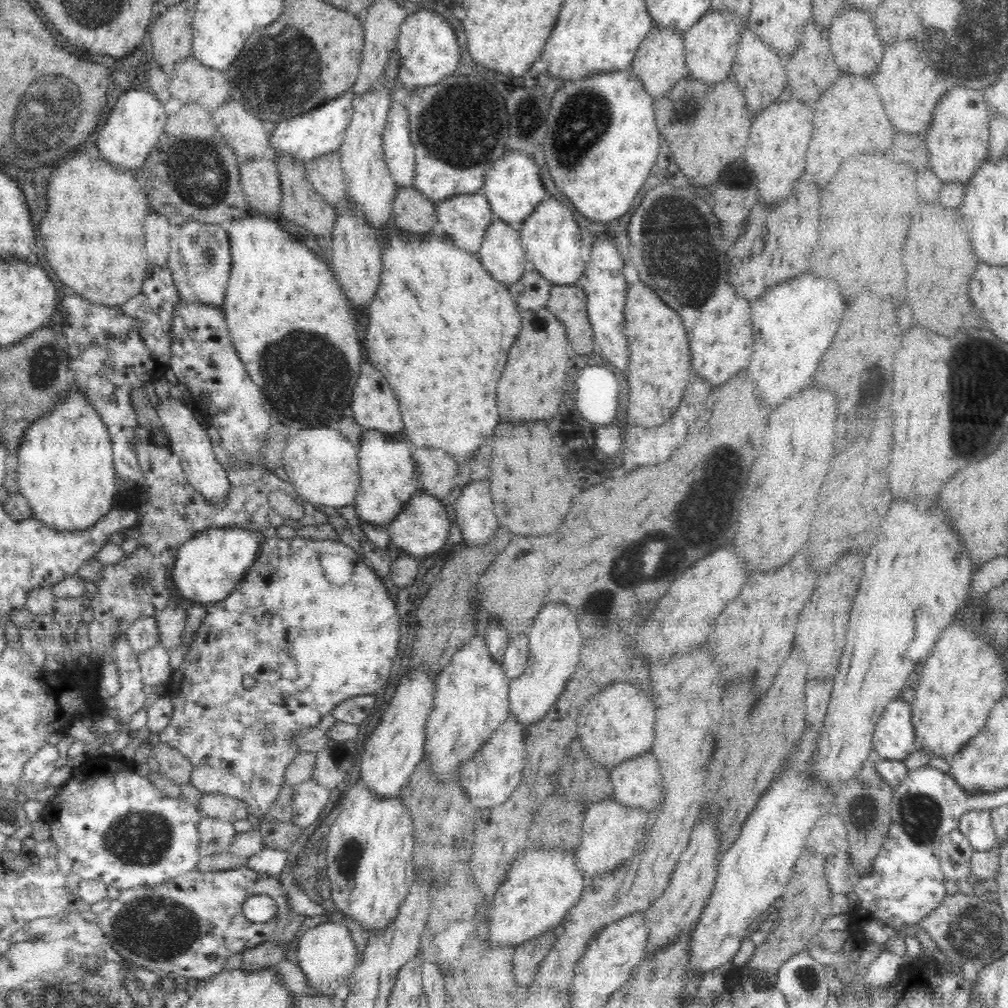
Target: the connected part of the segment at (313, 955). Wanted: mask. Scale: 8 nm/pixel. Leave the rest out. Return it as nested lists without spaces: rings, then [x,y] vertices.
[[[331,920],[306,929],[306,932],[298,940],[296,955],[300,960],[299,966],[304,971],[309,986],[317,990],[318,996],[328,998],[334,996],[336,988],[346,986],[350,975],[358,964],[356,944],[350,930]]]

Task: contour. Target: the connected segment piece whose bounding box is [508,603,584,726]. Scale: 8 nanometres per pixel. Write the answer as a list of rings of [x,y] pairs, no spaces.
[[[546,604],[540,610],[540,616],[536,616],[532,628],[526,632],[529,644],[528,668],[524,674],[511,680],[508,690],[509,714],[514,715],[522,726],[535,723],[549,712],[581,662],[584,640],[578,624],[572,609],[566,604]]]

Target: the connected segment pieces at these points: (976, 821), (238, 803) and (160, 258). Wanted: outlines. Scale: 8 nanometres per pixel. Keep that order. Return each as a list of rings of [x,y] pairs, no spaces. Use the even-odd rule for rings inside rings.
[[[970,810],[960,816],[959,831],[970,841],[974,850],[992,851],[997,838],[991,821],[991,810]]]
[[[204,793],[200,799],[200,813],[204,817],[212,817],[225,821],[236,822],[249,818],[246,802],[227,796],[227,794]]]
[[[150,212],[144,219],[145,248],[148,248],[151,263],[167,266],[169,258],[170,227],[168,219],[156,212]]]

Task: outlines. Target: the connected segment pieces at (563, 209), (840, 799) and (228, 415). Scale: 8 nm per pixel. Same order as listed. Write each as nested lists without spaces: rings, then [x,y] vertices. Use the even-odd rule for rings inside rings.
[[[551,196],[544,199],[532,214],[516,224],[522,246],[529,261],[530,269],[535,270],[545,280],[556,286],[577,285],[584,274],[587,258],[581,247],[586,242],[581,237],[581,229],[576,221],[577,214]]]
[[[871,757],[862,766],[862,770],[852,776],[850,780],[842,782],[835,790],[836,804],[838,804],[838,814],[846,828],[848,829],[847,841],[849,848],[848,857],[854,863],[859,877],[872,872],[872,860],[876,858],[878,851],[881,849],[883,840],[887,837],[889,826],[891,825],[892,818],[890,818],[891,801],[893,800],[894,791],[876,771],[875,762],[876,757]],[[862,808],[868,812],[866,818],[862,818]],[[854,810],[854,812],[852,812]]]
[[[179,299],[173,313],[169,331],[169,368],[174,372],[177,382],[186,384],[192,393],[192,402],[201,415],[210,425],[218,428],[227,457],[235,461],[236,452],[248,456],[260,452],[272,418],[263,407],[259,389],[234,349],[223,309]]]

